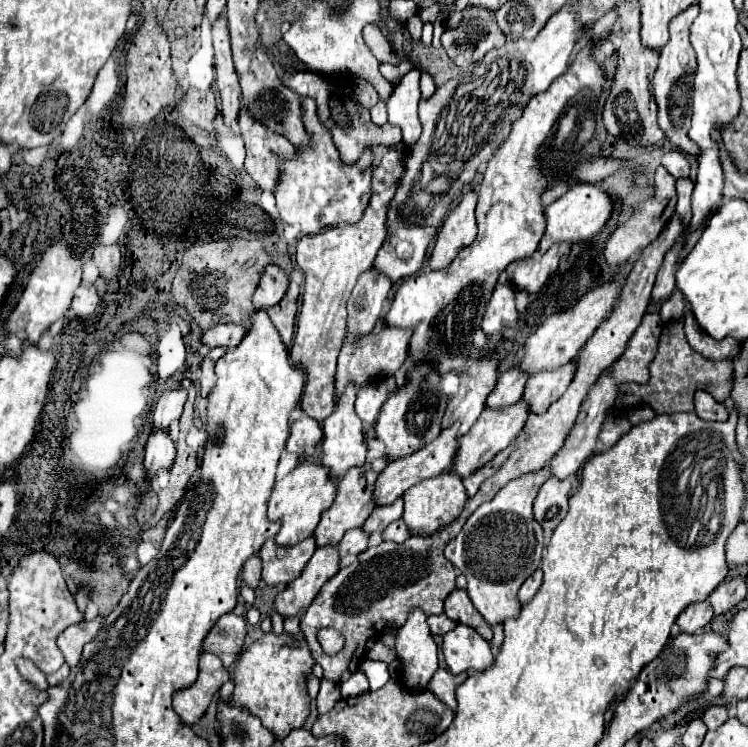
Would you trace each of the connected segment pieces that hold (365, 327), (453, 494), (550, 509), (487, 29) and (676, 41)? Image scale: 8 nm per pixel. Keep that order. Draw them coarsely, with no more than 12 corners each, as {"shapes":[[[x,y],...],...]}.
{"shapes":[[[378,269],[348,297],[350,335],[370,333],[392,281]],[[452,471],[404,493],[402,519],[430,535],[460,515],[466,497]],[[576,477],[546,481],[534,501],[534,519],[554,529],[568,511]],[[478,5],[442,35],[458,67],[480,61],[506,37],[494,13]],[[700,7],[670,21],[652,77],[660,129],[694,159],[688,137],[696,53],[690,25]]]}

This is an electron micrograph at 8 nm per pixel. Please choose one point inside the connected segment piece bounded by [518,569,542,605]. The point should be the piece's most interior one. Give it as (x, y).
(530, 586)

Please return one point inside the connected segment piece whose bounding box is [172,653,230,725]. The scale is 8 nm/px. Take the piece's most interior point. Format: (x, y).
(190, 703)

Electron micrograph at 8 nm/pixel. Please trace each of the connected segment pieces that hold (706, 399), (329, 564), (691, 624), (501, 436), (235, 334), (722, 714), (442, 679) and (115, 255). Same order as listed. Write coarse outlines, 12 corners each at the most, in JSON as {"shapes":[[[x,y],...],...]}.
{"shapes":[[[706,391],[694,393],[694,411],[704,421],[726,421],[726,407]],[[336,545],[318,547],[274,601],[288,617],[308,607],[340,569]],[[708,600],[693,603],[678,617],[684,633],[704,629],[713,618]],[[528,403],[486,407],[460,437],[454,471],[466,477],[522,431]],[[222,323],[204,331],[204,345],[236,347],[246,325]],[[708,707],[704,723],[710,731],[728,721],[726,707]],[[438,669],[428,691],[456,709],[456,687],[466,681],[466,673],[452,675]],[[118,243],[94,247],[93,259],[100,275],[110,283],[120,269]]]}

